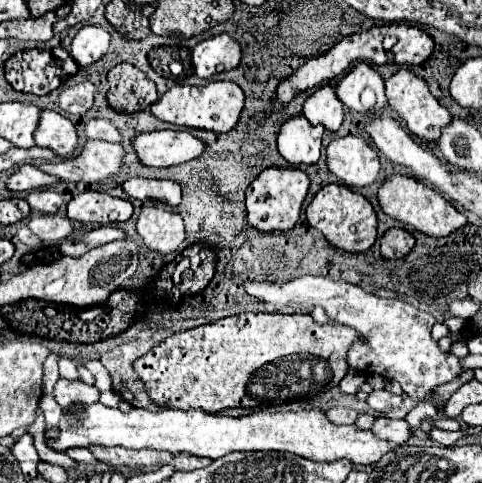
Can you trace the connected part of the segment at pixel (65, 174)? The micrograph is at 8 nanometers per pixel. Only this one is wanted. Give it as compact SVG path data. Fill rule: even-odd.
M88 141L80 155L56 163L42 163L40 169L64 181L100 183L116 175L122 167L124 147L108 141Z

